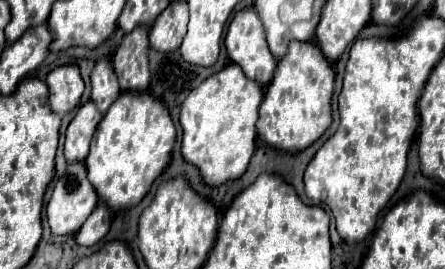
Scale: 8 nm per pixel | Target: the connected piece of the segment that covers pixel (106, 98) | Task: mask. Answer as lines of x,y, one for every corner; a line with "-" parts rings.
99,59
93,73
91,73
91,101
97,105
97,109
105,115
111,103
121,95
121,87
117,81
117,75
113,73
109,59

